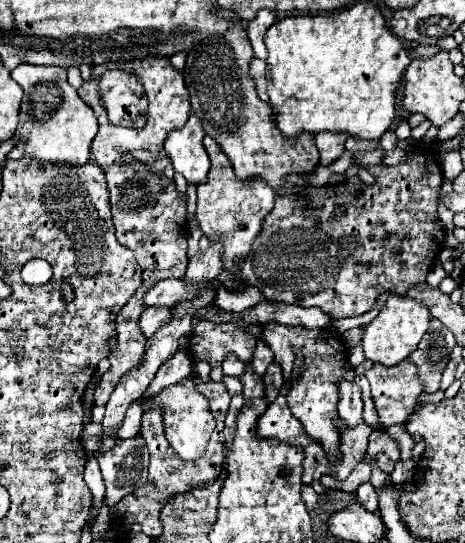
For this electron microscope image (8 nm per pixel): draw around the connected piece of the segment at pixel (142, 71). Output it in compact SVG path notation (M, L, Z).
M144 58L144 60L130 60L126 62L126 68L132 68L132 72L138 76L138 80L146 86L146 96L148 96L148 122L142 130L130 130L130 128L116 128L108 122L108 118L104 116L104 106L100 106L98 100L98 78L104 70L114 68L112 64L100 64L100 66L92 66L92 80L84 82L78 88L80 98L94 110L96 118L98 118L98 134L92 140L92 156L94 160L100 164L100 168L108 168L116 162L116 158L122 158L126 150L130 150L134 154L136 160L144 162L148 168L152 168L154 172L162 172L164 166L171 163L168 154L164 152L164 138L168 136L170 130L176 130L180 126L184 126L184 122L190 116L190 98L188 98L188 90L182 78L182 72L176 70L168 58Z

